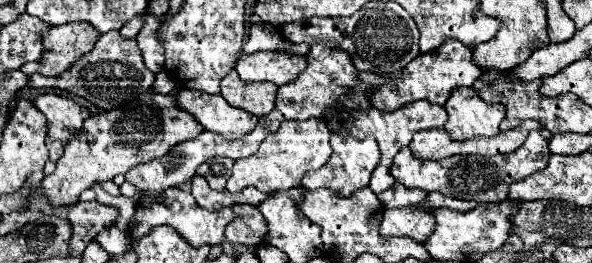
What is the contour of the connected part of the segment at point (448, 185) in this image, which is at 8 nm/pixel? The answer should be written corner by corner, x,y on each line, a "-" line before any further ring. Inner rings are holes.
530,132
528,140
508,156
452,156
444,160
416,160
410,154
410,148
404,148
396,154
390,176
406,188
420,188
424,192
440,192
458,200
476,200
476,202
502,202
508,198
510,184
524,180
526,176
542,170
550,160
548,140
542,132

